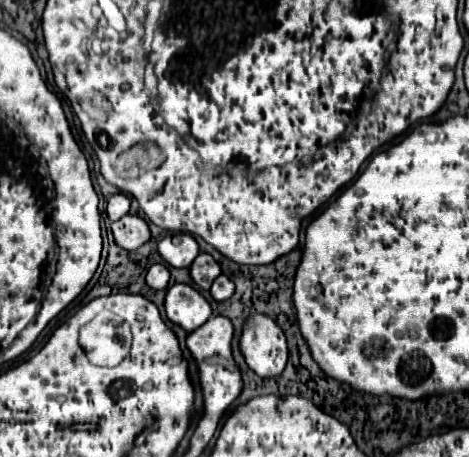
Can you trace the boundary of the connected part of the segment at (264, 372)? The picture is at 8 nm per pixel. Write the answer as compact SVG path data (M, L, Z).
M250 316L242 326L240 352L258 376L278 376L288 360L286 336L270 316Z

